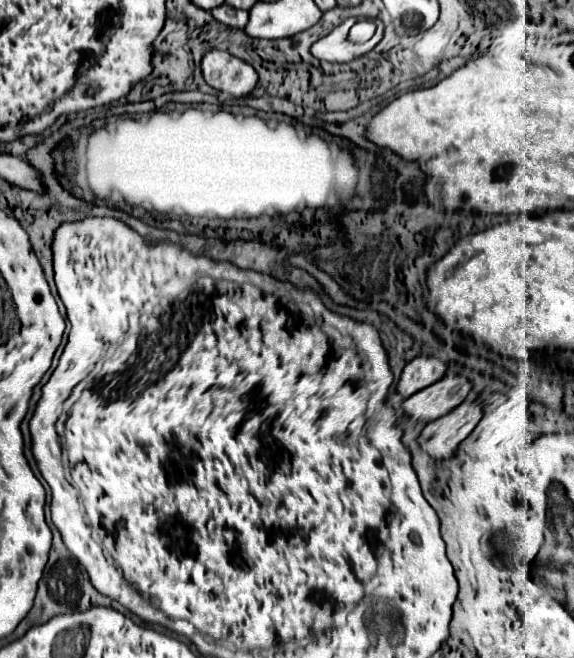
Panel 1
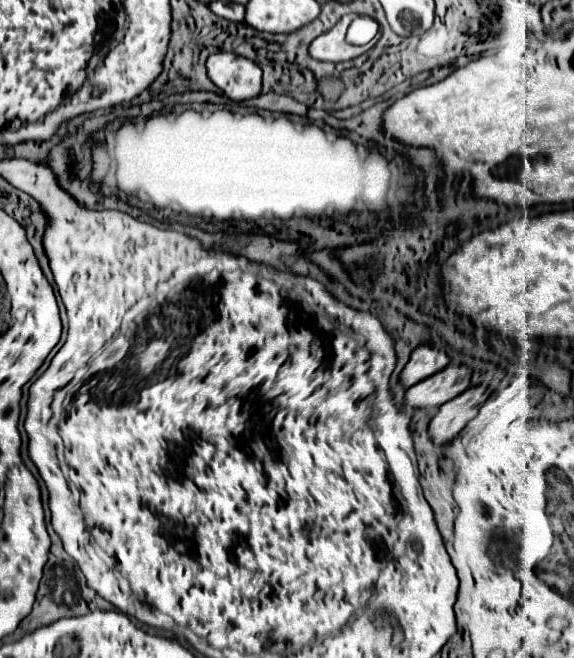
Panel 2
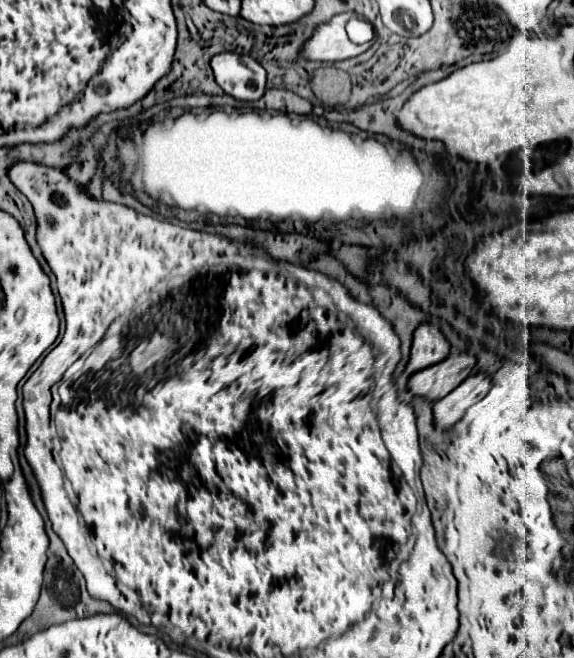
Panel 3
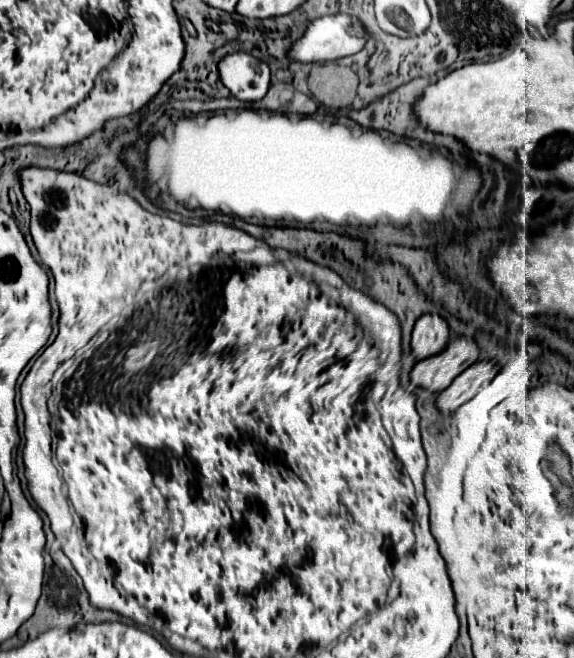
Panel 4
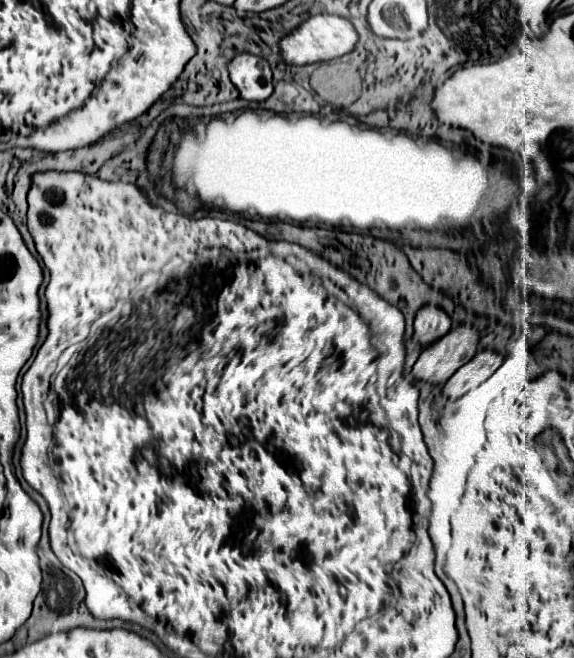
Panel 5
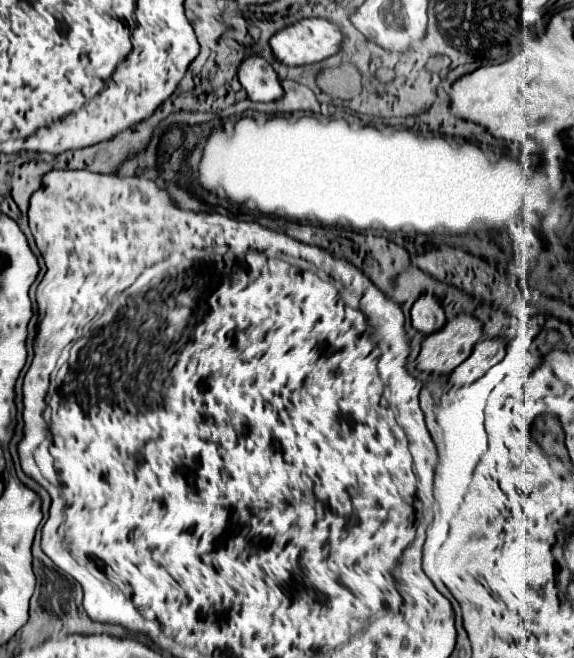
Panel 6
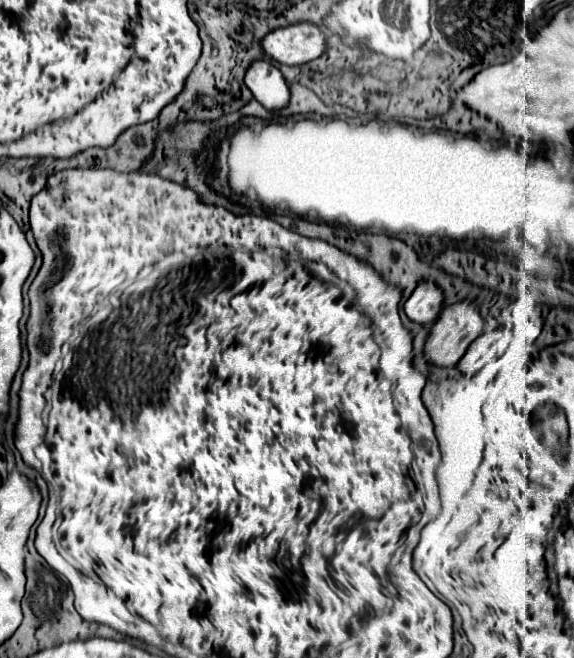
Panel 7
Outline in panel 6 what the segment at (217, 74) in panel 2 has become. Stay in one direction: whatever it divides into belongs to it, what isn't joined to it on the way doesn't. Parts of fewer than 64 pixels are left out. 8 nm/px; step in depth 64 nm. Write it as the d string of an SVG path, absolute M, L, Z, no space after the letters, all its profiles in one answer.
M248 56L238 64L238 82L252 102L272 102L284 94L276 72L260 56Z

